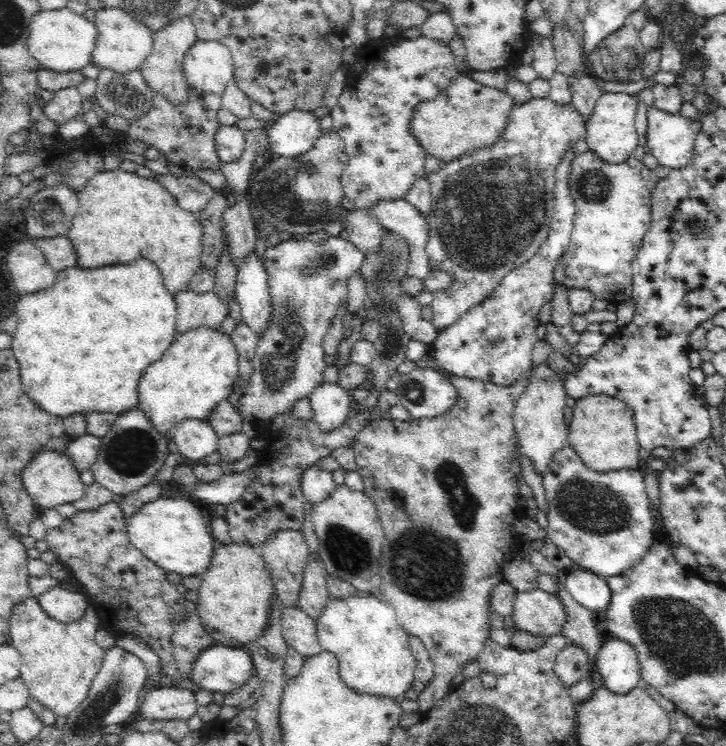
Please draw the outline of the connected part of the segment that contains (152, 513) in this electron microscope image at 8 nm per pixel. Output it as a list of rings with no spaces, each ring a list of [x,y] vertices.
[[[159,497],[131,514],[127,533],[132,544],[164,572],[178,572],[182,576],[200,575],[210,565],[213,550],[217,547],[207,516],[189,499]]]

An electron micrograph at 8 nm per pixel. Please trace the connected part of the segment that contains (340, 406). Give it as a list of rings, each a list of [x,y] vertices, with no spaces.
[[[324,383],[310,397],[314,420],[324,432],[332,432],[347,422],[353,409],[353,400],[346,389],[335,383]]]

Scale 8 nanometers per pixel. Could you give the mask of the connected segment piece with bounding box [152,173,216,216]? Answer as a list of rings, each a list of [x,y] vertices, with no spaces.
[[[156,173],[153,178],[166,192],[178,203],[178,206],[186,212],[191,212],[195,216],[204,210],[208,201],[216,190],[198,177],[186,176],[176,177],[170,173]]]

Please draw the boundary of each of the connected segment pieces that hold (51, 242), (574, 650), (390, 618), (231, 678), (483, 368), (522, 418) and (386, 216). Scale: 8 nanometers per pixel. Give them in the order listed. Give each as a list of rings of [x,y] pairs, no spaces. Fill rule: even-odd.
[[[67,235],[30,238],[30,241],[42,251],[47,263],[54,270],[61,271],[76,267],[77,256],[72,250],[72,244]]]
[[[568,643],[566,648],[558,654],[554,671],[556,676],[560,677],[562,684],[570,686],[590,675],[593,669],[589,666],[589,658],[584,649]]]
[[[372,592],[360,595],[350,595],[344,599],[332,596],[317,619],[317,639],[323,650],[334,654],[339,662],[339,677],[348,687],[355,691],[370,695],[386,695],[396,703],[401,703],[406,692],[412,689],[415,661],[409,645],[410,636],[400,626],[394,607],[375,597]]]
[[[216,644],[205,648],[189,671],[200,689],[225,695],[242,688],[254,674],[255,666],[246,649]]]
[[[570,150],[566,152],[565,158],[561,160],[560,166],[556,168],[556,184],[554,188],[554,212],[551,227],[544,242],[539,249],[523,264],[507,272],[499,285],[484,297],[480,304],[471,306],[466,313],[458,317],[445,329],[437,329],[436,338],[430,343],[429,351],[436,359],[438,365],[452,375],[492,382],[498,386],[512,386],[520,378],[528,374],[532,364],[532,348],[539,339],[537,328],[541,326],[538,319],[538,311],[546,302],[551,302],[554,296],[554,270],[558,260],[564,257],[564,252],[569,246],[569,239],[573,229],[573,218],[575,206],[569,193],[567,185],[568,173],[571,172],[571,162],[575,160],[575,154]]]
[[[536,380],[532,386],[526,386],[514,408],[513,424],[520,450],[523,451],[524,458],[530,460],[532,470],[542,477],[548,470],[548,464],[552,462],[552,456],[567,442],[568,430],[562,416],[566,398],[566,390],[560,384],[552,382],[552,386],[548,386],[542,380]]]
[[[405,198],[373,203],[368,208],[368,212],[376,216],[377,220],[388,230],[406,239],[406,245],[410,251],[407,274],[422,280],[429,269],[428,255],[425,252],[429,238],[427,217]]]

